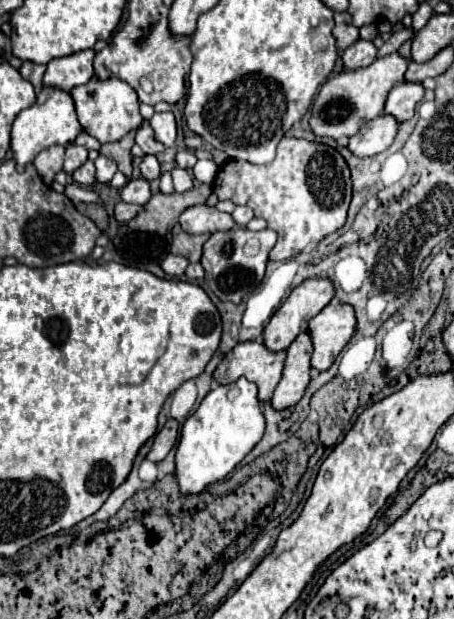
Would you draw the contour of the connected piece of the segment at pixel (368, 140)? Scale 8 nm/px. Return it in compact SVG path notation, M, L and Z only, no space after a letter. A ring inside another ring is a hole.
M383 113L381 117L375 117L373 121L367 121L359 129L359 133L349 139L347 147L357 157L377 155L393 143L393 139L397 135L397 129L399 129L399 121L393 121L393 117Z

